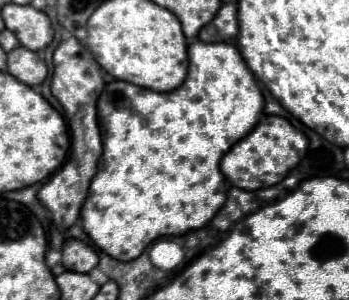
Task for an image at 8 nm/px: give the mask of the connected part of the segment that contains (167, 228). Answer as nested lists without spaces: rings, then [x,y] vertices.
[[[195,42],[189,46],[189,74],[183,86],[179,86],[173,92],[153,92],[147,88],[139,88],[133,86],[129,82],[121,82],[121,80],[113,80],[105,86],[105,90],[101,92],[99,100],[97,100],[97,118],[99,118],[99,128],[101,128],[101,138],[103,138],[103,166],[99,168],[99,172],[95,174],[95,178],[91,180],[91,188],[89,188],[89,198],[85,200],[83,208],[81,208],[81,224],[83,230],[87,232],[87,236],[93,240],[93,244],[103,250],[107,256],[119,260],[119,262],[131,262],[135,258],[139,258],[143,254],[143,250],[159,238],[169,238],[169,236],[185,236],[191,230],[199,230],[203,228],[215,214],[217,210],[223,206],[221,202],[221,194],[225,194],[221,190],[223,186],[223,174],[219,170],[219,162],[223,158],[225,152],[229,152],[229,148],[239,142],[241,138],[245,138],[245,134],[249,134],[259,116],[263,112],[263,94],[261,88],[255,82],[255,76],[251,74],[251,70],[245,66],[245,60],[241,58],[239,50],[233,44],[225,44],[225,42],[213,42],[213,44],[205,44],[205,42]]]

